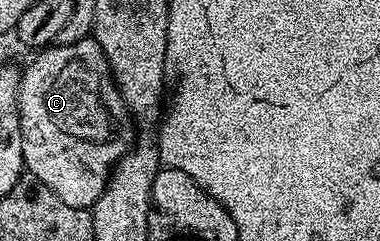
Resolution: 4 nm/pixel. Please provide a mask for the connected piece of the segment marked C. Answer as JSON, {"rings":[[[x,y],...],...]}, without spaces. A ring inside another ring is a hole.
{"rings":[[[94,37],[64,46],[52,44],[32,58],[35,59],[27,67],[22,67],[19,75],[21,152],[26,173],[41,180],[49,192],[57,192],[65,204],[78,210],[94,207],[95,201],[107,187],[116,162],[122,160],[135,140],[135,134],[131,131],[133,119],[117,88],[111,65]]]}

